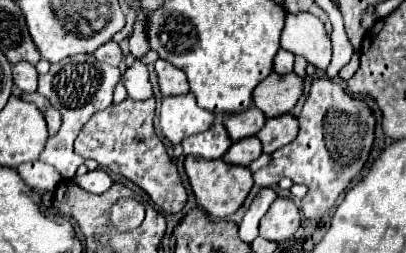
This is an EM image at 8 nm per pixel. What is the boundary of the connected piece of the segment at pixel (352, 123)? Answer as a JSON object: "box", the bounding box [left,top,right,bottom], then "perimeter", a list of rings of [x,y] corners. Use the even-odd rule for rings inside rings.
{"box":[253,78,375,220],"perimeter":[[[315,78],[309,96],[299,114],[299,134],[297,138],[275,150],[271,162],[253,174],[259,188],[273,186],[283,176],[291,178],[295,184],[305,184],[309,192],[301,200],[301,212],[309,220],[321,218],[337,202],[337,196],[349,186],[349,182],[361,172],[373,146],[375,136],[375,116],[363,100],[349,96],[339,82],[327,78]]]}

